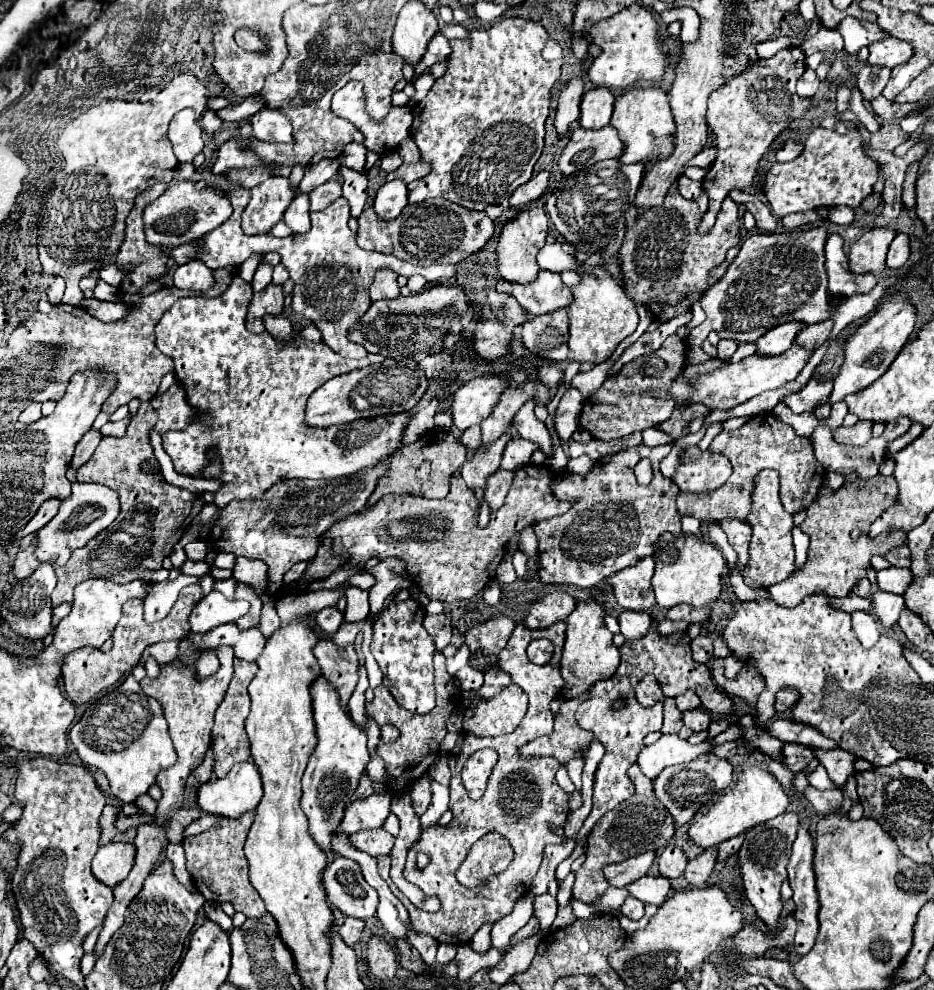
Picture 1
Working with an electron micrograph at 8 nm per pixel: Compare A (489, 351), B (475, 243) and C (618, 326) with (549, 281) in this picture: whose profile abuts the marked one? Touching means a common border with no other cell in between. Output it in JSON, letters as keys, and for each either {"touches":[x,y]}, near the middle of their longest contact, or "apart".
{"A":{"touches":[517,301]},"B":"apart","C":{"touches":[572,297]}}

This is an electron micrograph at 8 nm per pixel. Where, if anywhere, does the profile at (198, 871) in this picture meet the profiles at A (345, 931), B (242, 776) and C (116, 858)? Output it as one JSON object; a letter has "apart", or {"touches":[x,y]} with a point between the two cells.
{"A":"apart","B":{"touches":[236,818]},"C":"apart"}

